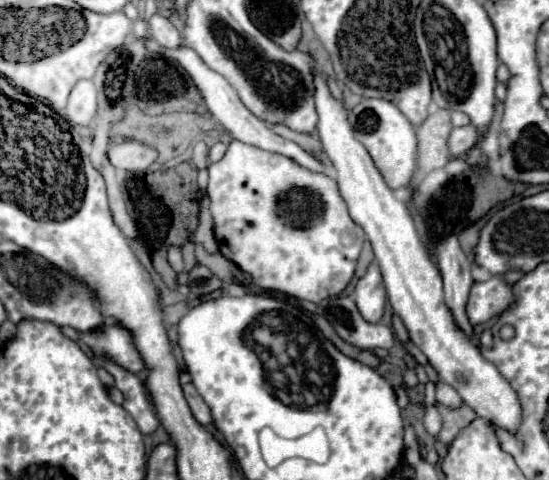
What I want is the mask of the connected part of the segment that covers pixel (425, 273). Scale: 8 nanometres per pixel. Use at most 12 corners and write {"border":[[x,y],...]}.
{"border":[[315,69],[319,139],[393,311],[439,379],[515,431],[517,393],[457,329],[407,203]]}

